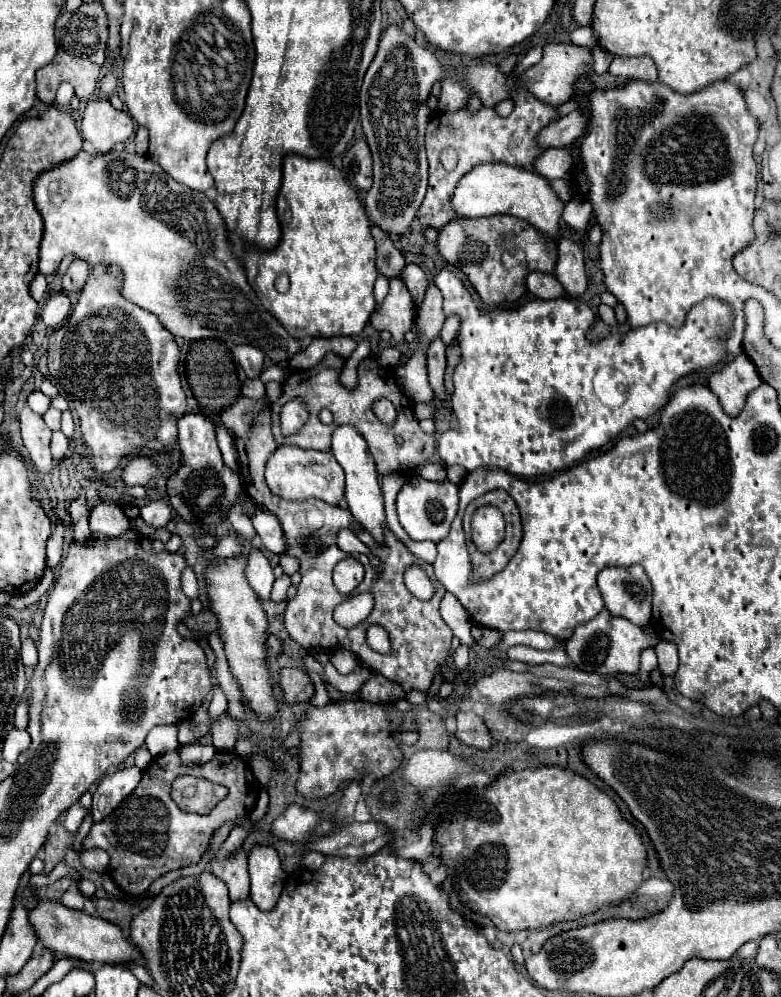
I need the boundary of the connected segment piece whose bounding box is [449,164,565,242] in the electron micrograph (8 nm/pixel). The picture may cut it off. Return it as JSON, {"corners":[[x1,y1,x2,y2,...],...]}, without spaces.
{"corners":[[479,164,471,168,457,184,455,192,449,198,449,206,459,218,481,218,495,214,511,214,529,222,535,230,541,230,545,238,561,240,561,214,563,202,555,196,549,186,549,180,533,174,531,170,521,170,509,164]]}

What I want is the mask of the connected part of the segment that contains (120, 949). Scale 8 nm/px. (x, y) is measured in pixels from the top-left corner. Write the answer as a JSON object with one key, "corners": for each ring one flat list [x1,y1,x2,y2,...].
{"corners":[[39,900,33,910,29,910,29,922,43,942,45,948,51,952,79,958,85,962,103,962,103,964,127,964,137,958,137,948,123,938,119,926,99,918,89,916,81,910,73,910,63,906,59,900]]}

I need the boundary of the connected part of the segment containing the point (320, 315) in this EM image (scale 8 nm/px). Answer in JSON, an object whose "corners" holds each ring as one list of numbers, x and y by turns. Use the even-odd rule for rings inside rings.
{"corners":[[293,154,283,162,283,184,277,196,277,216,283,230,279,246,269,252,255,248,245,252,247,280,253,290,257,290,257,298,261,298,265,310,269,310,269,314,273,312,285,330,297,340,359,336,375,310,373,282,377,278,377,268,373,262,375,240,371,236,371,224,357,190,347,184,333,164,325,160,307,160],[279,274,287,274,291,282,291,288,285,294,277,292,273,286]]}

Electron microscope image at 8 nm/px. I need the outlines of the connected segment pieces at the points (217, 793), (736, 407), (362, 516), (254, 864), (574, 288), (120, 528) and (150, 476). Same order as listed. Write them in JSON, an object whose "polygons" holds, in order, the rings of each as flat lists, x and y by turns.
{"polygons":[[[181,776,173,782,171,788,171,798,177,802,177,806,185,812,195,812,195,814,209,814,213,806,223,800,221,790,213,786,209,780,193,778,193,776]],[[747,354,735,356,721,370,709,376,709,388,721,400,729,416,737,416,751,390,761,386,761,376]],[[339,426,333,432,333,456,341,464,347,476,347,490,345,490,345,500,347,506,353,514,353,518,373,536,377,544,383,546,385,542,385,508,383,508,383,492,377,480,377,470,373,456,367,450,367,442,363,436,353,428,353,426]],[[257,846,249,854,249,876,251,876,251,900,261,910,271,910,283,890,287,878,281,868,279,856,273,848]],[[571,240,559,242,559,258,555,264,555,278,563,284,563,288,569,296,581,296,587,288,583,252]],[[97,504,89,516,89,528,95,534,105,536,119,536,131,528,129,518,123,514,123,510,115,504]],[[131,456,129,464,123,468,123,482,127,486,147,486,159,476,159,468,149,456]]]}

